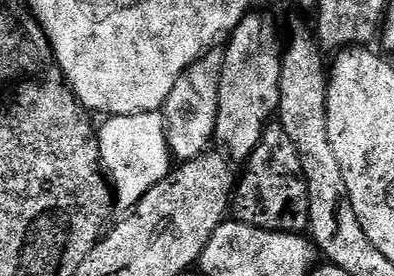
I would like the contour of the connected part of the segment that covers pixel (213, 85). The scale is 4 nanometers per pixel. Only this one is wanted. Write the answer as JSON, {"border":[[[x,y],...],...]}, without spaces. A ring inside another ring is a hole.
{"border":[[[214,49],[208,55],[201,56],[185,70],[183,77],[175,83],[175,89],[171,89],[171,97],[167,97],[163,114],[166,130],[169,132],[169,149],[174,160],[197,159],[214,146],[216,117],[219,114],[221,65],[220,50]]]}

